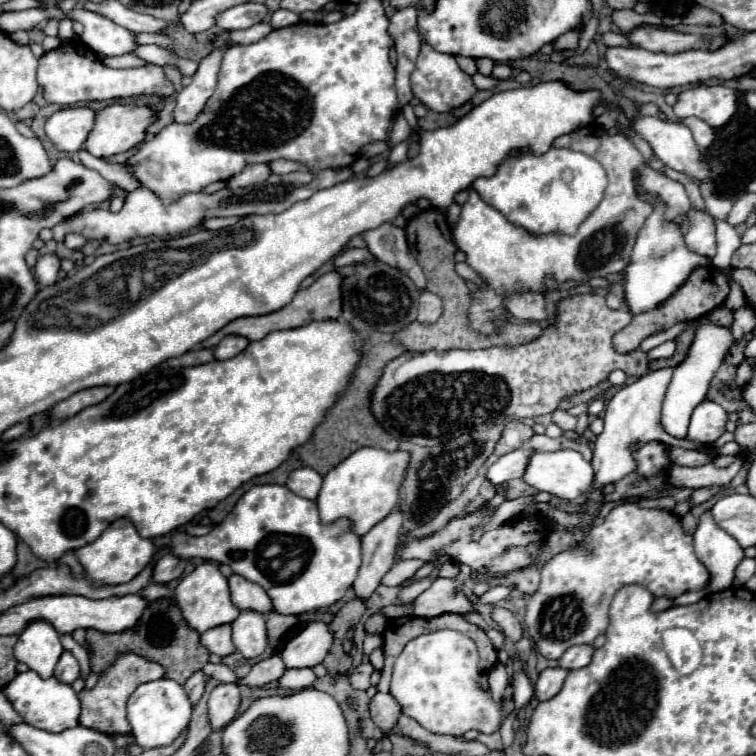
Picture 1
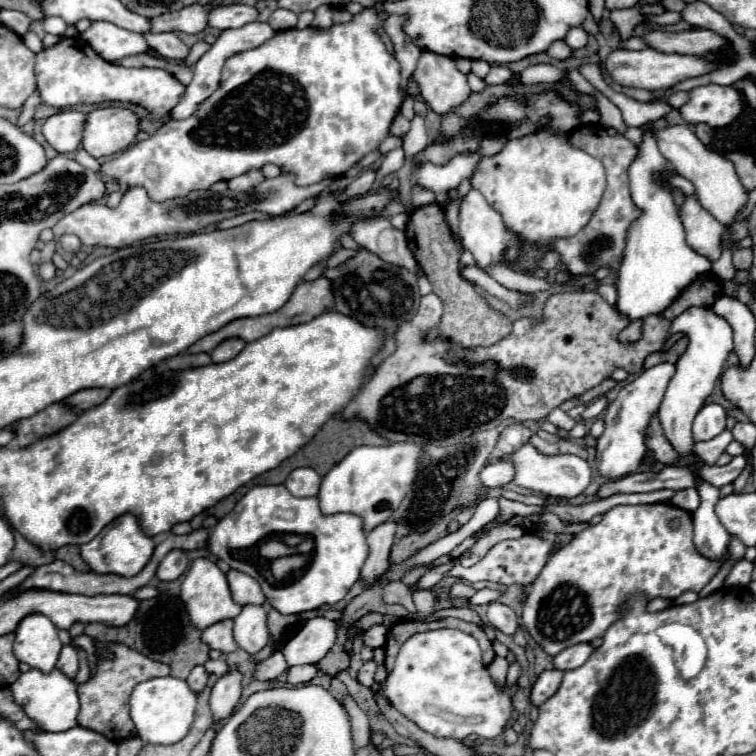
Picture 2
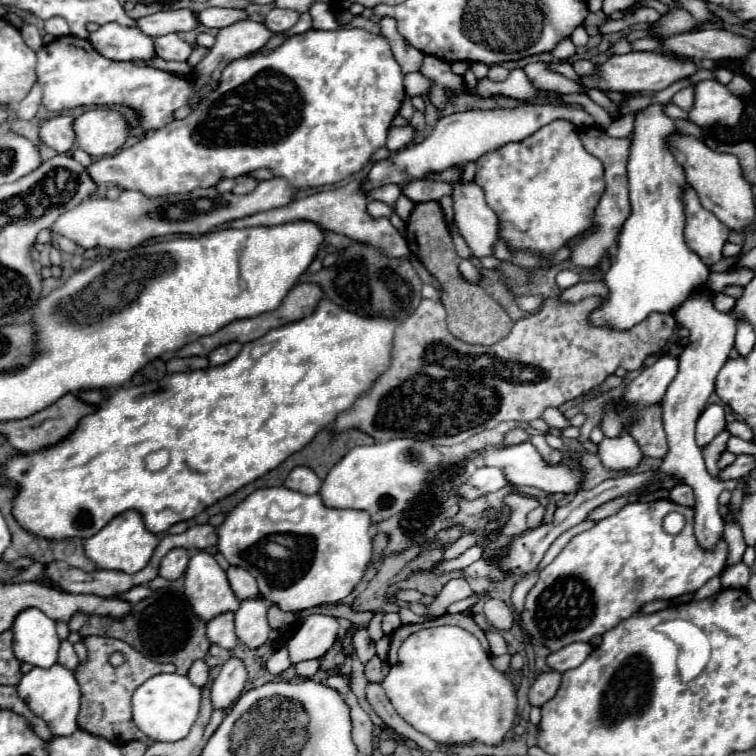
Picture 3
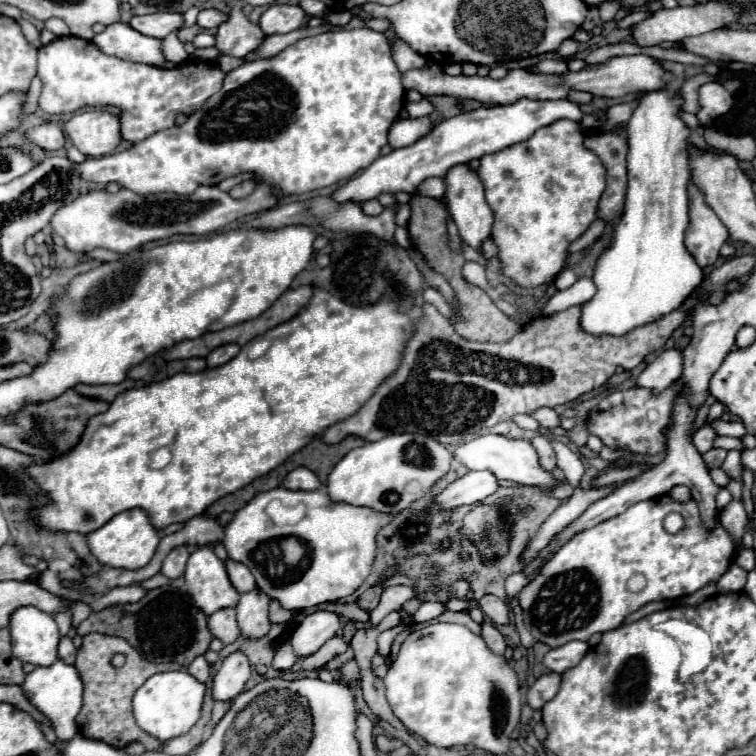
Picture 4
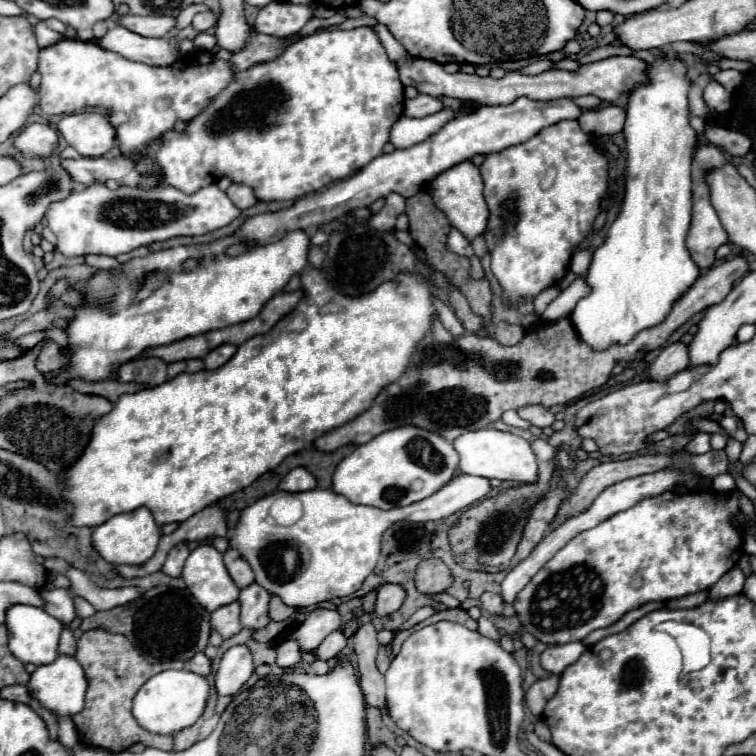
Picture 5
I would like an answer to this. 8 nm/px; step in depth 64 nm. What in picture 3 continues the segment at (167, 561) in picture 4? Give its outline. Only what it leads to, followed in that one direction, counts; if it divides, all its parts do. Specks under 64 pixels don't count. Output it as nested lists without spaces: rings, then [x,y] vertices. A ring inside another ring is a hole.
[[[174,548],[170,550],[162,562],[160,562],[160,576],[166,580],[176,580],[184,574],[186,566],[188,566],[188,552],[184,548]]]

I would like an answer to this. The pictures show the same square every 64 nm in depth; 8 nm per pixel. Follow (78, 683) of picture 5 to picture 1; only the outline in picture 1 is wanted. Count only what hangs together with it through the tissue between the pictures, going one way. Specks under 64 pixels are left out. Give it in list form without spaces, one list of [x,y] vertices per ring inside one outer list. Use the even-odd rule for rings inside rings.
[[[28,670],[24,674],[18,674],[14,682],[10,682],[4,690],[6,698],[12,702],[14,710],[24,718],[26,724],[46,730],[46,732],[64,732],[68,728],[78,726],[78,716],[80,716],[80,700],[72,686],[58,682],[54,676],[48,680],[42,680],[36,672]]]

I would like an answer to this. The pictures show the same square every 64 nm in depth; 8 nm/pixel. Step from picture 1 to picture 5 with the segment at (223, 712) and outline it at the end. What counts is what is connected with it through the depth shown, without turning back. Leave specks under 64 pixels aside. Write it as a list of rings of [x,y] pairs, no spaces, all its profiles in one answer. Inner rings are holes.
[[[234,646],[230,648],[220,662],[220,668],[214,678],[214,686],[218,696],[234,696],[240,692],[240,688],[246,684],[246,680],[252,676],[252,656],[246,646]]]

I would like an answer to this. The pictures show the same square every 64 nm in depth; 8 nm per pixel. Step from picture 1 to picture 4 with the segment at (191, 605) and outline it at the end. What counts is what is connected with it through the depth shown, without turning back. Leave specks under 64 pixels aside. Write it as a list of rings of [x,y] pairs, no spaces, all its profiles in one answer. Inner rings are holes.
[[[204,546],[190,554],[186,564],[186,586],[194,604],[206,614],[214,614],[222,608],[236,608],[240,594],[228,580],[224,564],[216,558],[212,548]]]

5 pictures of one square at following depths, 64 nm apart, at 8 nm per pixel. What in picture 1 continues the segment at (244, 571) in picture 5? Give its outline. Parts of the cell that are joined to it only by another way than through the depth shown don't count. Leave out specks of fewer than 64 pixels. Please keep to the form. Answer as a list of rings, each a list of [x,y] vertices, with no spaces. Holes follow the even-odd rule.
[[[232,574],[228,578],[228,582],[230,582],[232,602],[240,612],[242,610],[258,610],[258,614],[272,612],[270,596],[266,594],[266,590],[262,590],[262,586],[248,582],[246,578],[242,578],[238,574]]]

